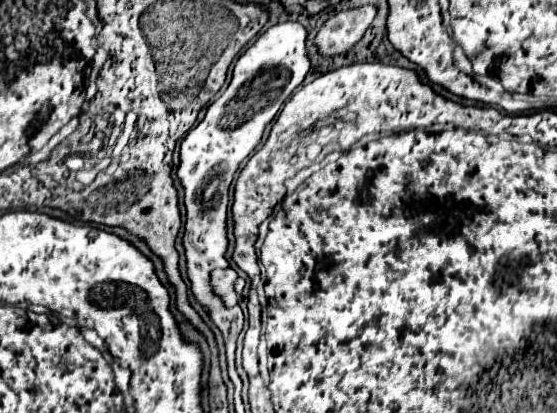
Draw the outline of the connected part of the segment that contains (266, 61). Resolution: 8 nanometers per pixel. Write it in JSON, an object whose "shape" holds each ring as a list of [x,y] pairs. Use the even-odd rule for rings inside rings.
{"shape":[[[278,23],[262,33],[254,45],[250,45],[234,65],[234,77],[228,89],[208,107],[204,121],[200,121],[180,145],[180,167],[178,177],[186,189],[186,225],[184,225],[184,249],[188,259],[190,289],[200,305],[208,307],[210,319],[222,331],[228,353],[228,373],[236,387],[234,395],[242,397],[242,379],[234,365],[236,339],[242,331],[242,309],[222,307],[222,299],[214,297],[210,285],[210,275],[214,269],[226,269],[228,261],[224,257],[226,239],[226,207],[228,207],[228,187],[232,177],[254,147],[262,139],[264,127],[276,117],[284,101],[292,91],[302,85],[310,73],[310,55],[306,49],[308,31],[300,23]]]}

